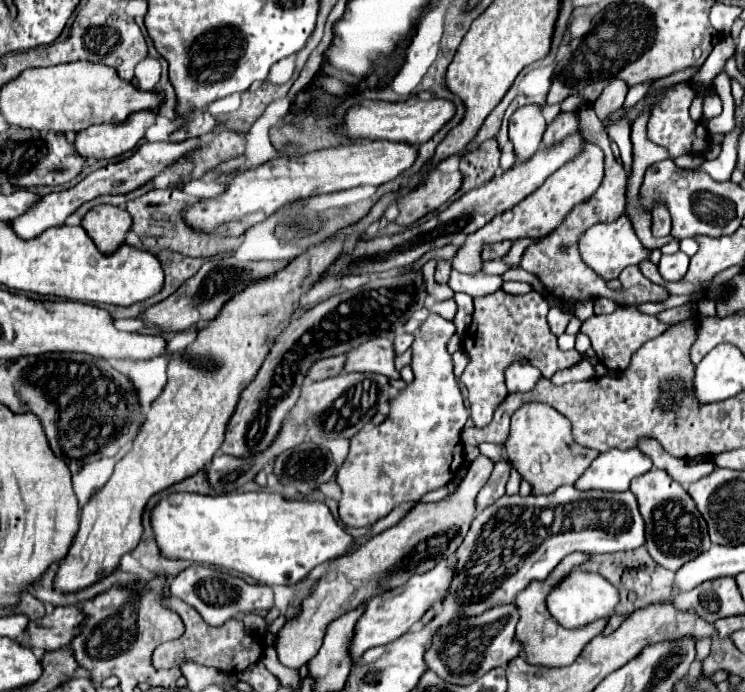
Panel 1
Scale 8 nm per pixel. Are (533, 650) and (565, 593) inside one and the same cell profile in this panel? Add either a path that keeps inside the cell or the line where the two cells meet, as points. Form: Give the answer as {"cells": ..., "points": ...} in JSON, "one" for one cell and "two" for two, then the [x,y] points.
{"cells":"two","points":[[580,568],[569,573],[552,590],[552,593],[549,593],[545,603],[547,603],[550,614],[564,628],[582,628],[582,626],[595,622]]}

